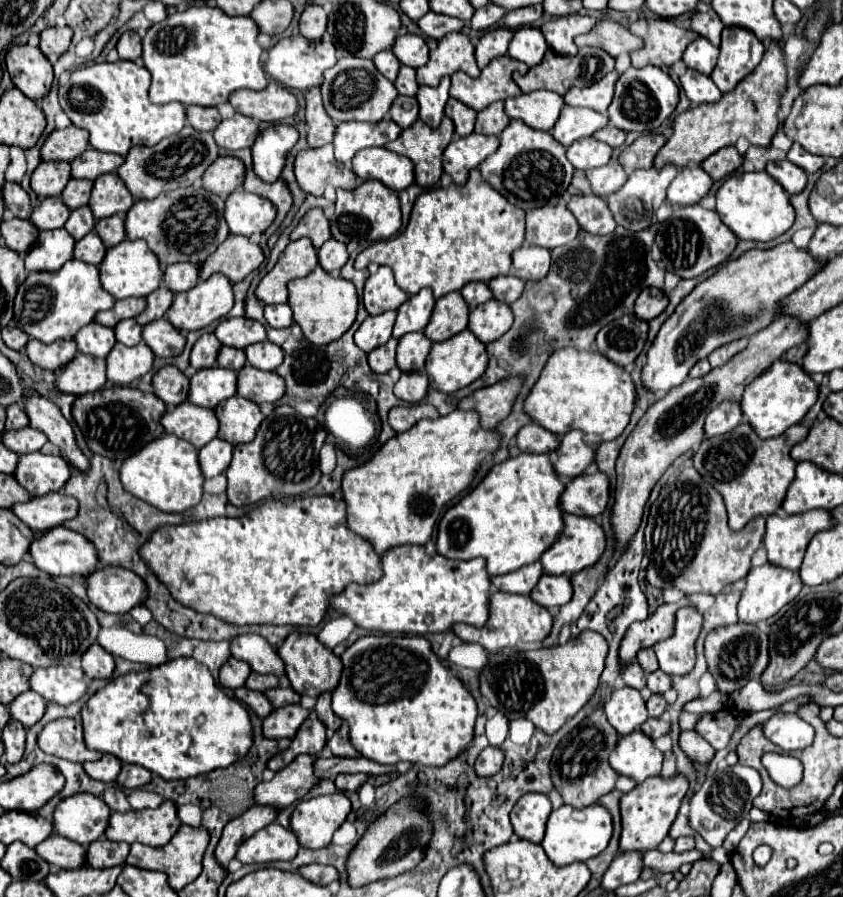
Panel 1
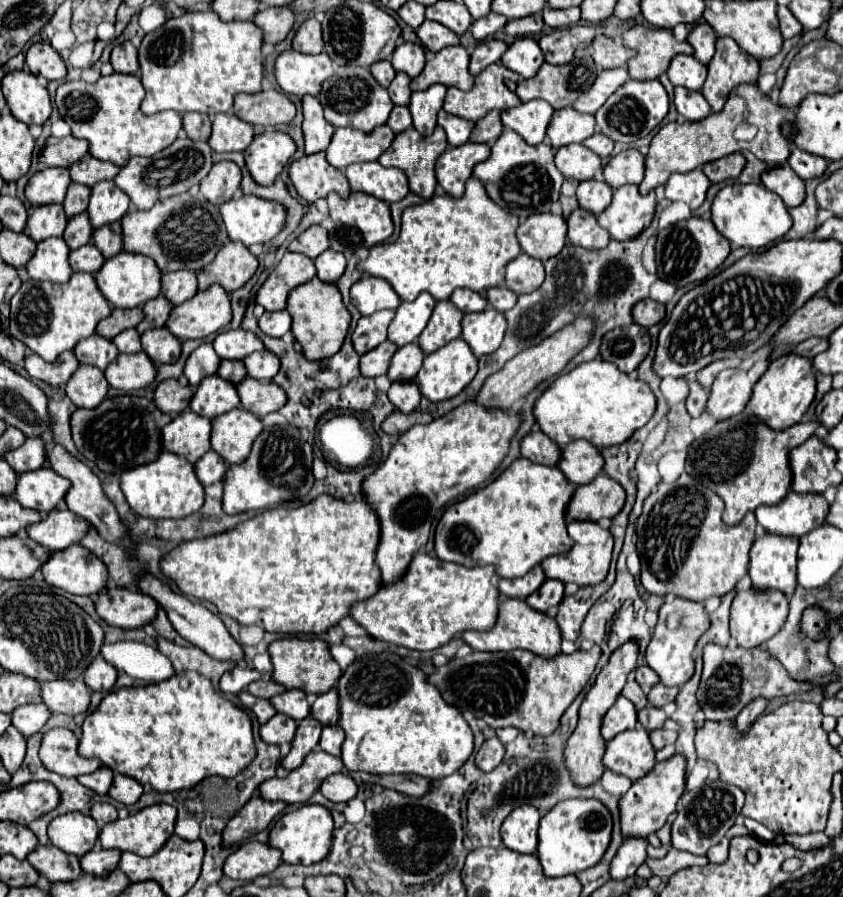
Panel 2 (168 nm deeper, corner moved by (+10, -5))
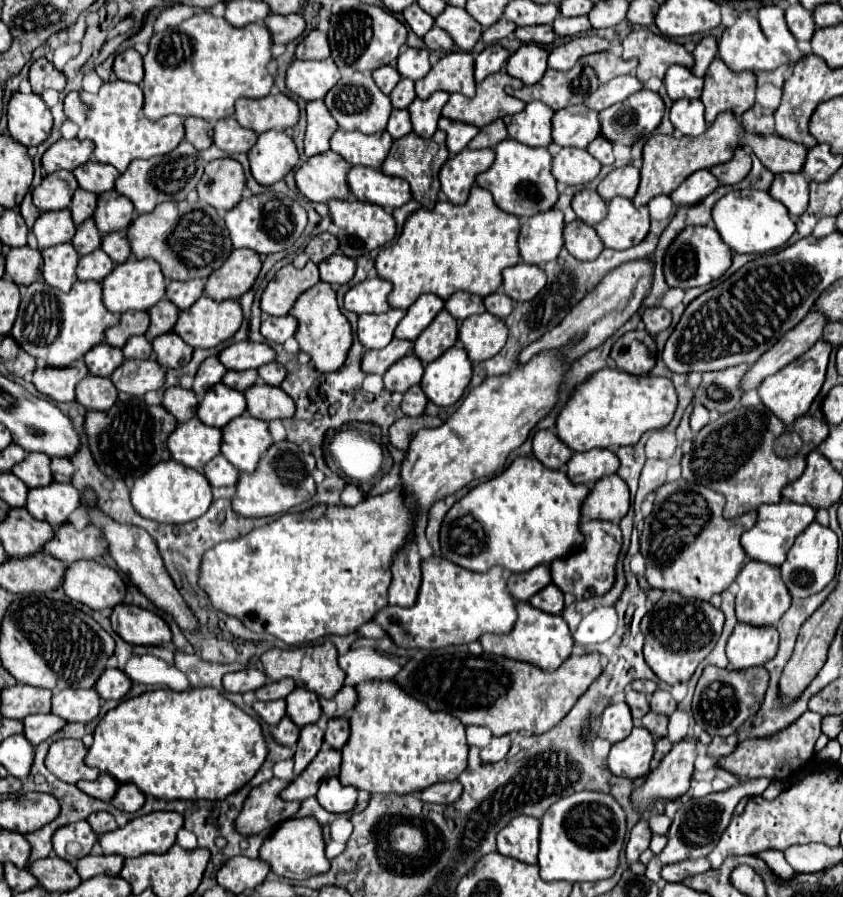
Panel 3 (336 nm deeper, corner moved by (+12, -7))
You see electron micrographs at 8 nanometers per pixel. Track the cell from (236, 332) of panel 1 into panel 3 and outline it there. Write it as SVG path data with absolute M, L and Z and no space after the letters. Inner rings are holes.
M244 340L232 342L218 354L218 358L228 370L248 370L272 362L276 358L276 352L268 344Z

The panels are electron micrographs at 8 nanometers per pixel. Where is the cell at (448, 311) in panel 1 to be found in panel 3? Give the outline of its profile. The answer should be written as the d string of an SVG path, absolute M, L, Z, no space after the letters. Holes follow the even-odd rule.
M442 310L432 324L416 338L416 356L428 364L436 360L444 350L448 350L458 340L458 320L448 314L448 310Z

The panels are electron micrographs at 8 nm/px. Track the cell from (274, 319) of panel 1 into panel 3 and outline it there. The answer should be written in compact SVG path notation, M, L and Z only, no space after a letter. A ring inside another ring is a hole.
M286 314L286 316L264 316L260 332L262 332L262 336L266 340L282 344L290 336L294 336L296 328L298 328L298 322L290 314Z

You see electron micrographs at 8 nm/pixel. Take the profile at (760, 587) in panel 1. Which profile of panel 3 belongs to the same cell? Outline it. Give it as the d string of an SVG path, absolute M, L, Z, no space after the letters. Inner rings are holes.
M738 622L726 644L726 656L734 670L762 666L778 648L776 626L754 626Z

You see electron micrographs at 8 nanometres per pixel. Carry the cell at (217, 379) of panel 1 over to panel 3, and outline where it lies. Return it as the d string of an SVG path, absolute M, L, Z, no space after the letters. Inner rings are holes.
M218 382L198 402L196 416L202 422L206 422L208 426L222 428L232 418L240 416L244 410L246 410L246 406L244 406L244 394L238 392L238 390L232 390L232 388L224 386L222 382Z

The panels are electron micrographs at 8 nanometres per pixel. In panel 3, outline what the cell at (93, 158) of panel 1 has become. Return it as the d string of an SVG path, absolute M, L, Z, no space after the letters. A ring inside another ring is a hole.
M90 160L82 166L78 166L72 172L80 184L80 188L94 192L94 194L102 194L114 188L114 180L120 176L120 172L110 166L110 164L100 164L96 160Z

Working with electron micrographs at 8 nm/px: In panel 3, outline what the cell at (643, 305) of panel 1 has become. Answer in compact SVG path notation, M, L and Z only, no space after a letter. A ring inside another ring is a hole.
M644 308L642 310L642 324L654 336L666 330L670 322L672 322L672 314L666 308Z

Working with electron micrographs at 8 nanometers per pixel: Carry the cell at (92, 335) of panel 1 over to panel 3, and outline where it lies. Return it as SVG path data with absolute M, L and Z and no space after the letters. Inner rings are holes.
M106 342L92 346L92 350L88 350L88 354L84 354L84 364L86 364L88 372L94 376L110 376L112 370L116 370L116 366L120 366L122 360L124 360L122 350L110 346Z

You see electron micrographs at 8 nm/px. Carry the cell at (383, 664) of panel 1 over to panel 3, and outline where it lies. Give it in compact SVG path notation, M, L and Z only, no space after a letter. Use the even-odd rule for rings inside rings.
M368 680L356 684L358 702L354 710L346 714L350 722L350 740L342 750L342 766L340 766L340 782L350 784L358 790L366 790L370 794L380 792L396 792L410 794L424 790L436 782L450 782L460 776L460 772L468 766L468 744L466 744L466 728L458 718L448 712L434 712L424 706L424 702L412 698L398 682L394 680Z

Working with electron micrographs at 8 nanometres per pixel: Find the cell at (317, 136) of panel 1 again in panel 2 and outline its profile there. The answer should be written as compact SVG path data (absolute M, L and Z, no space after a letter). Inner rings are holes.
M304 96L302 106L304 106L302 130L304 130L304 140L306 140L306 154L326 150L334 134L334 126L324 118L322 104L318 102L318 98Z

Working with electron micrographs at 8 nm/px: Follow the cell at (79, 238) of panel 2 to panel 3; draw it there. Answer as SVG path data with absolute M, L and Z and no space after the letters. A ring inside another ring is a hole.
M92 218L84 220L78 226L78 230L76 230L74 238L72 238L72 246L76 248L76 252L80 256L90 254L92 250L96 250L100 246L100 242L102 242L102 234L96 230L96 224L92 222Z

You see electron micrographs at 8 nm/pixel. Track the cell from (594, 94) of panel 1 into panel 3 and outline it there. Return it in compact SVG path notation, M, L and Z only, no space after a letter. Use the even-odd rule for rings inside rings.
M616 76L606 84L600 84L596 92L592 92L586 100L584 106L588 106L590 110L604 110L616 102L622 102L624 98L628 98L630 94L642 90L642 84L638 82L636 76Z

